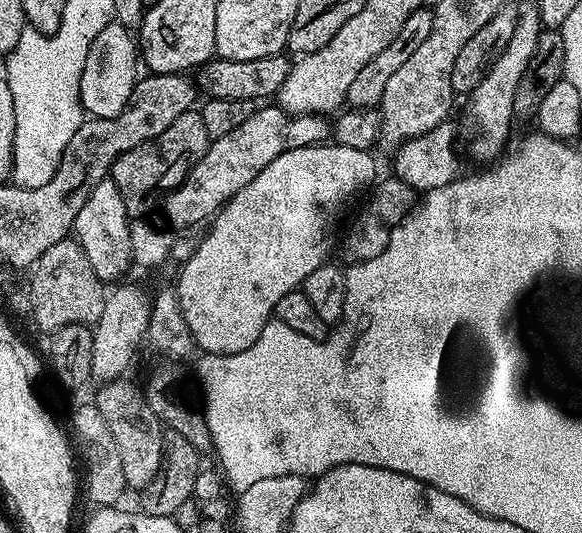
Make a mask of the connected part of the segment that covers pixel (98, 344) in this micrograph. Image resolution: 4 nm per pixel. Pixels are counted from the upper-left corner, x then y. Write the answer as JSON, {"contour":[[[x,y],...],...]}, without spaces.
{"contour":[[[121,283],[117,289],[108,294],[103,303],[103,315],[92,326],[93,342],[91,343],[91,378],[94,382],[104,383],[122,376],[121,373],[133,361],[133,352],[137,344],[149,332],[149,315],[151,312],[151,297],[137,285]]]}

